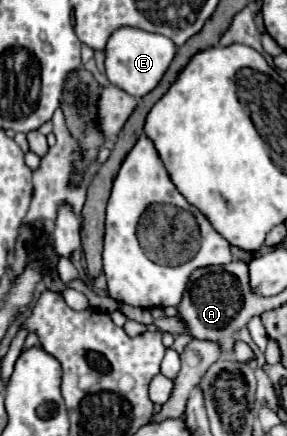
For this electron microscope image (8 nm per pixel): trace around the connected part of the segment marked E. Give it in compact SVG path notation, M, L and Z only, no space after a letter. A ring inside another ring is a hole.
M122 27L114 31L114 35L110 37L106 45L106 75L112 85L124 89L126 93L134 97L144 97L160 83L174 55L176 55L176 45L172 43L172 39L160 33L148 33L134 27Z

